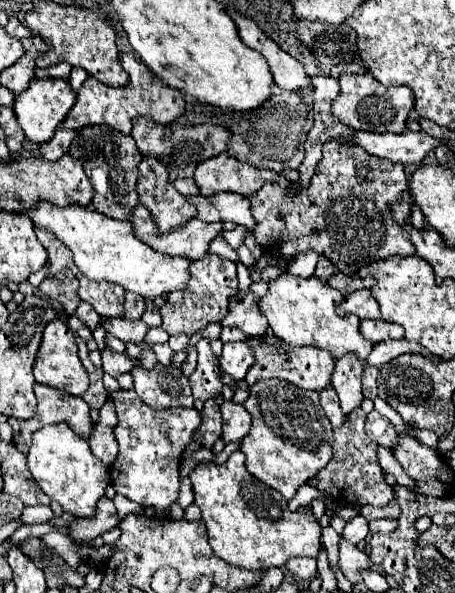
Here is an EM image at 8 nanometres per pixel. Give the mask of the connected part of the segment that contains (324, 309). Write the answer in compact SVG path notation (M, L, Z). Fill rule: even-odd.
M283 272L281 278L269 282L269 292L261 298L259 308L261 314L269 320L269 328L279 340L291 346L315 346L329 350L335 360L345 354L357 354L359 360L365 362L373 344L361 336L360 319L356 315L348 314L341 318L337 314L341 298L341 292L319 282L315 276L301 280L297 276L291 276L289 272Z

